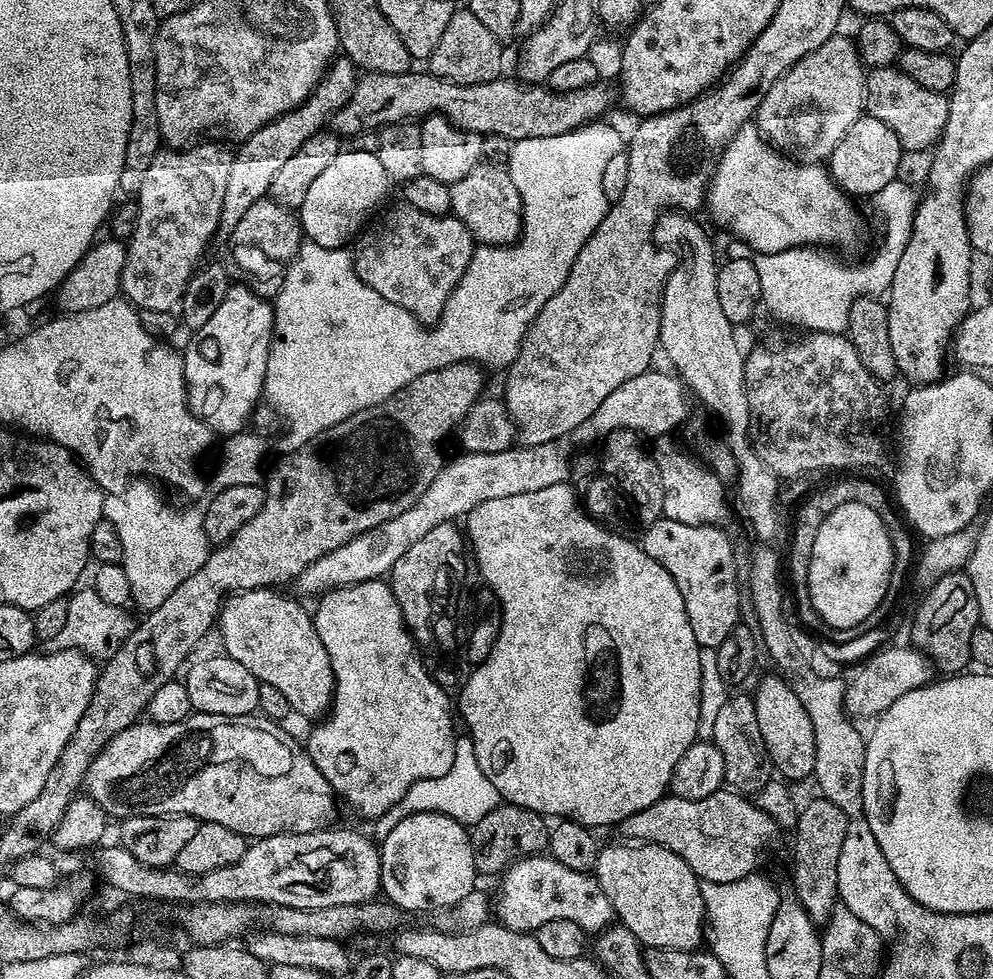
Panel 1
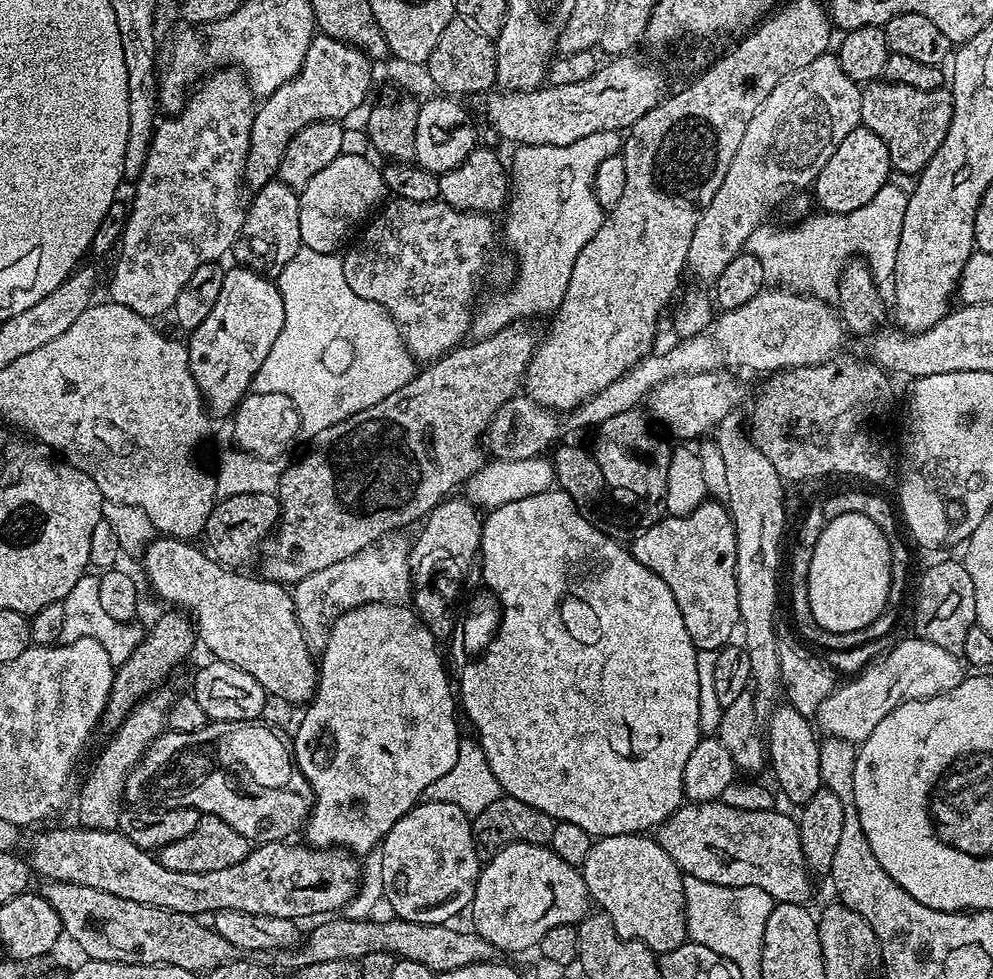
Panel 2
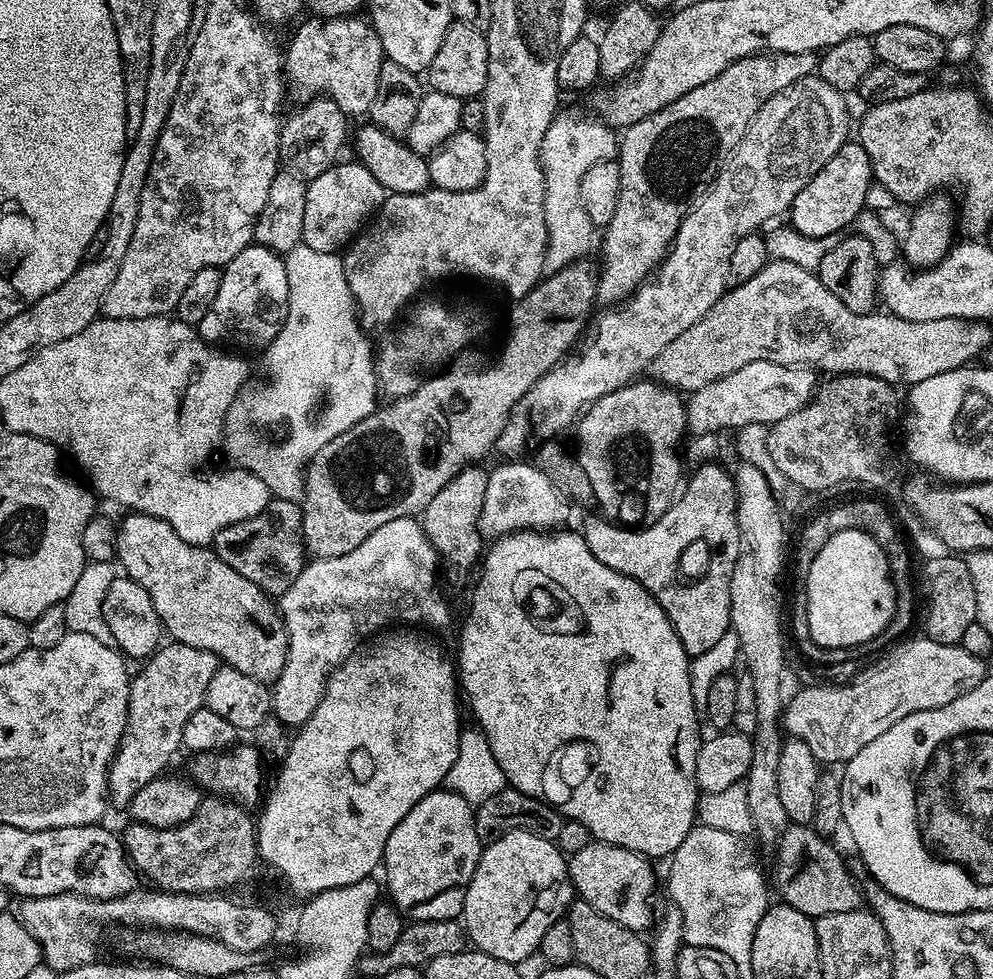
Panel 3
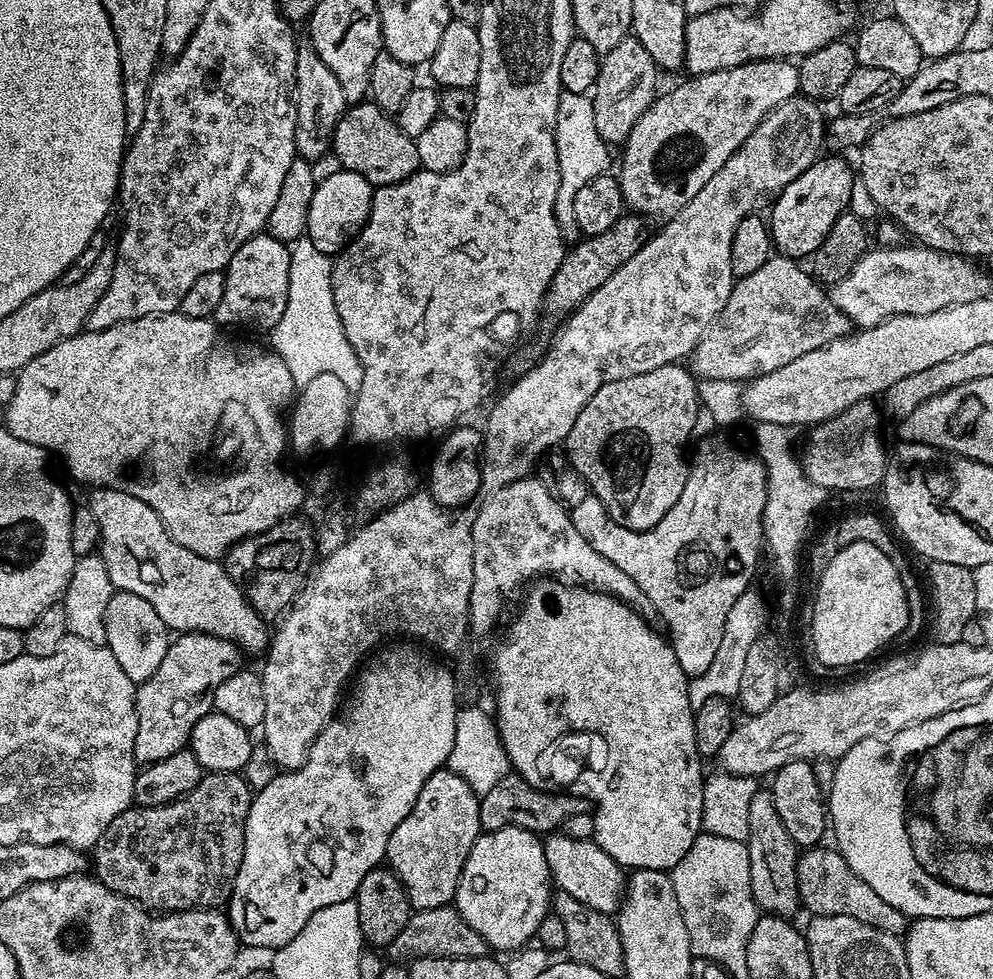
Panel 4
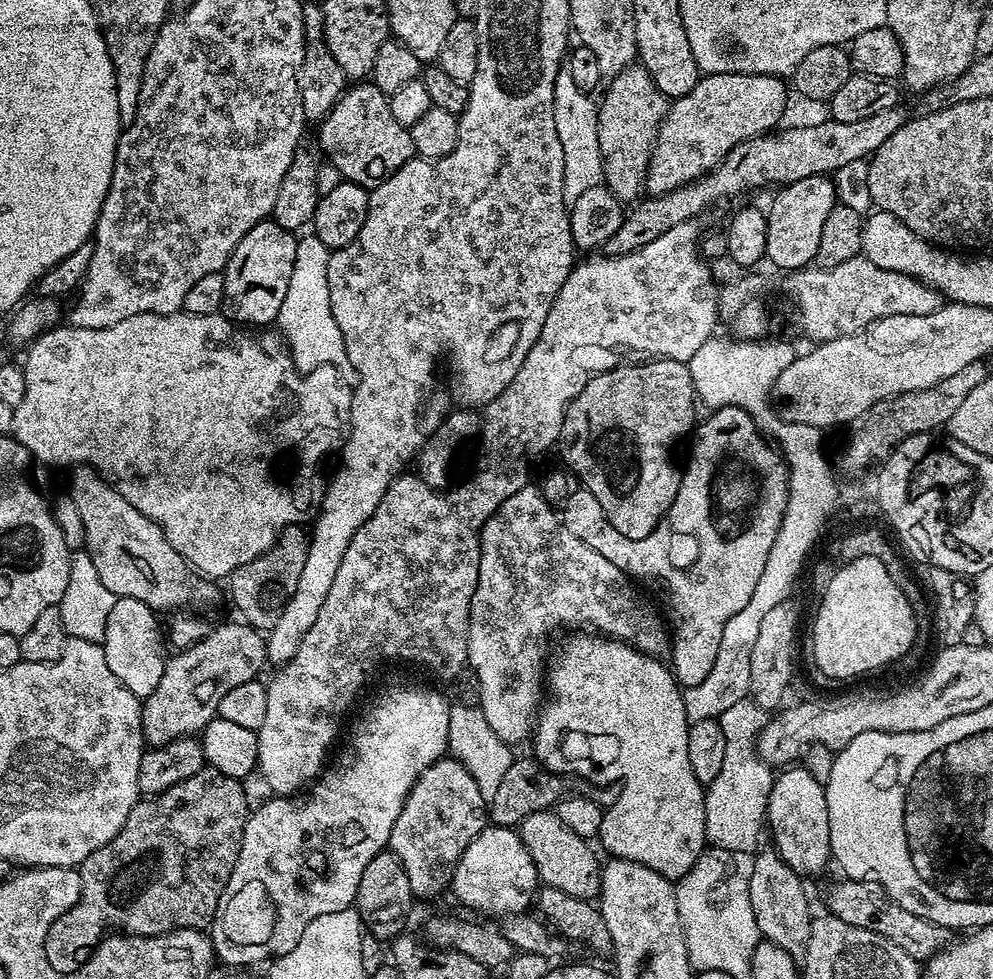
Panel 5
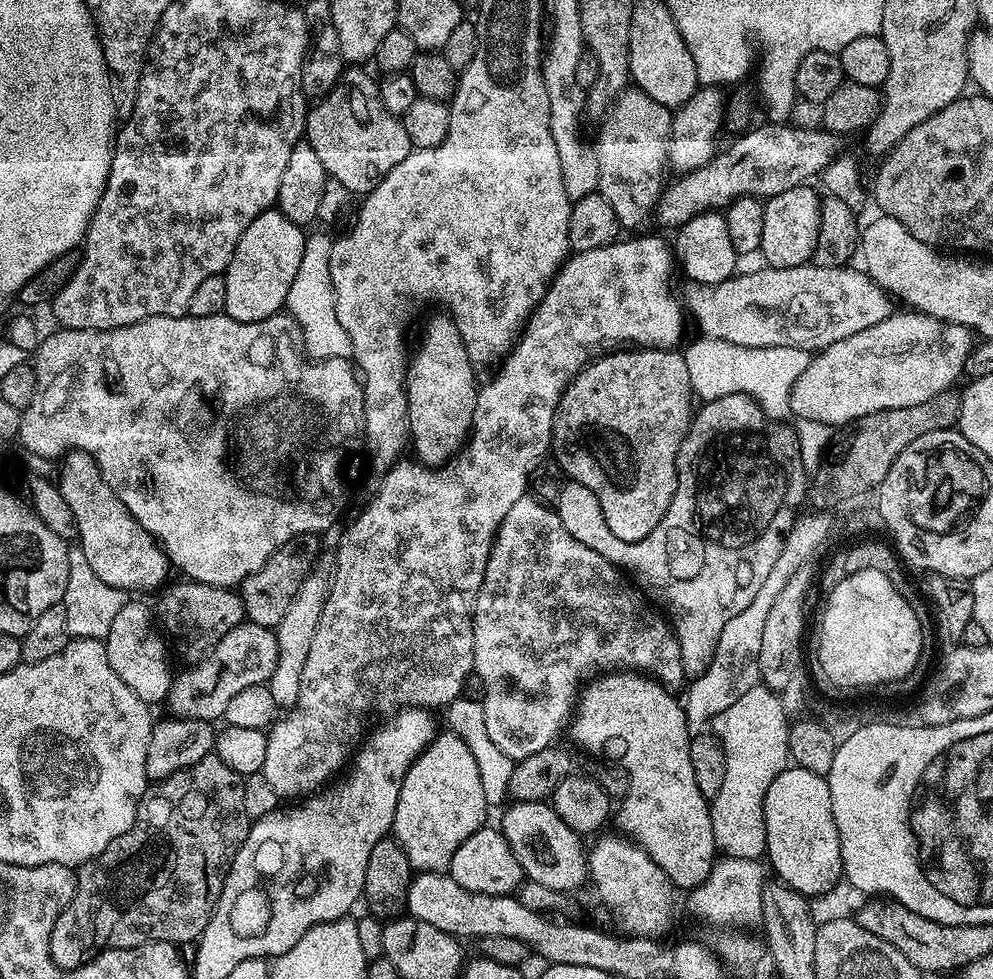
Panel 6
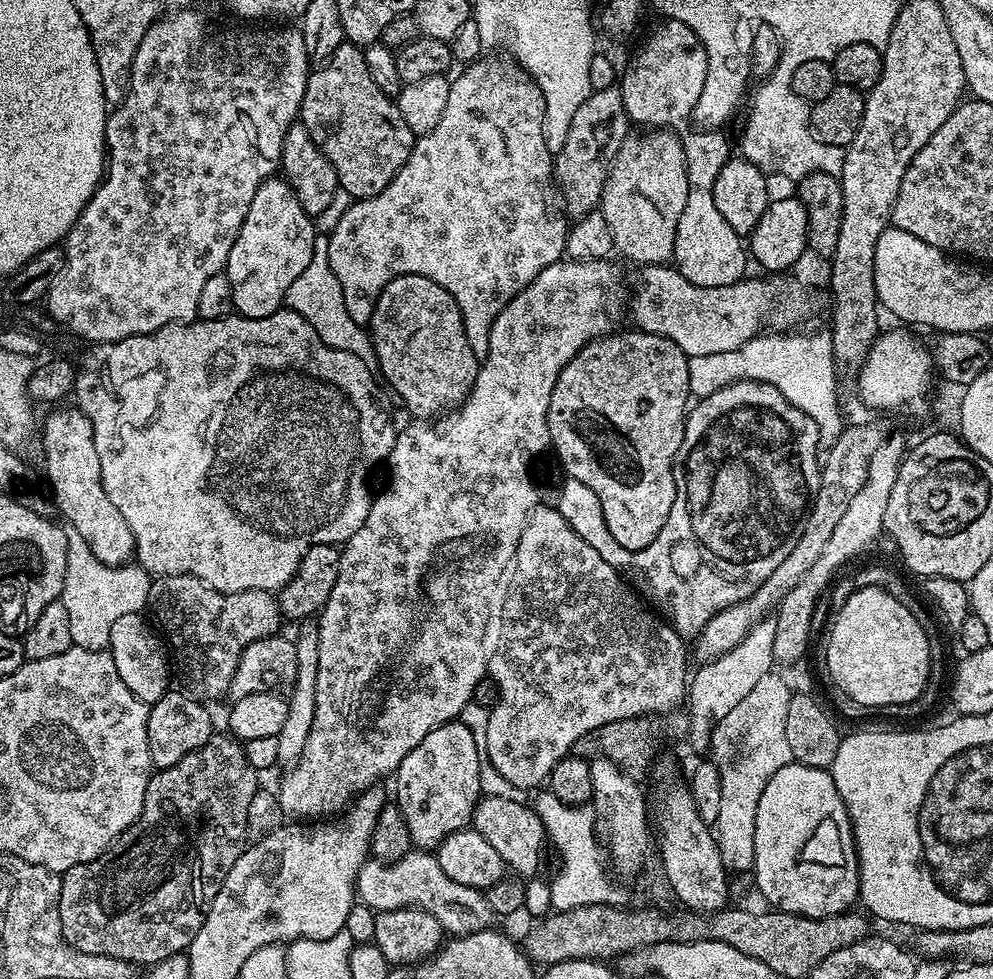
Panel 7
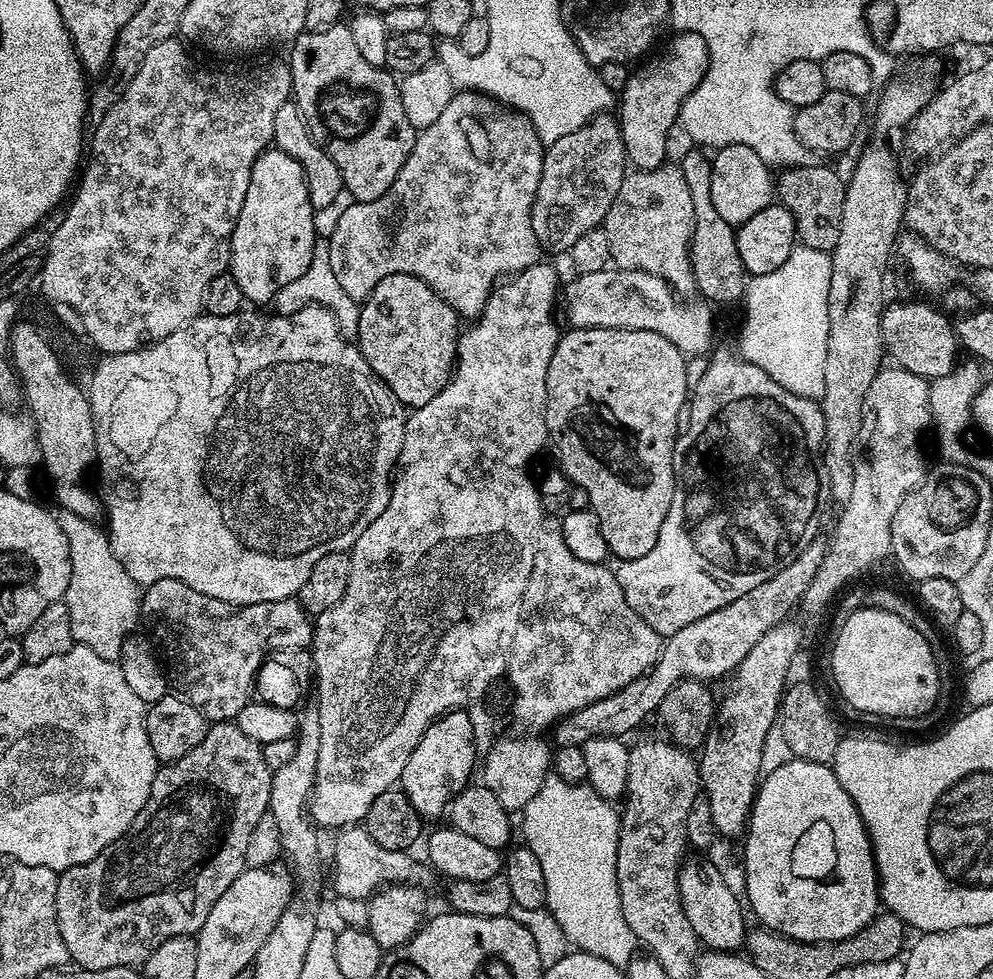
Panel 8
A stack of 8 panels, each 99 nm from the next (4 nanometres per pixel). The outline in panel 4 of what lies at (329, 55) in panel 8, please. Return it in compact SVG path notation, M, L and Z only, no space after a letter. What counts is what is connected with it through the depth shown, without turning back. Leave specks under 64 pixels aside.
M356 102L345 111L332 136L331 151L341 160L344 170L362 174L373 186L397 184L421 171L413 137L401 130L389 113L371 102Z

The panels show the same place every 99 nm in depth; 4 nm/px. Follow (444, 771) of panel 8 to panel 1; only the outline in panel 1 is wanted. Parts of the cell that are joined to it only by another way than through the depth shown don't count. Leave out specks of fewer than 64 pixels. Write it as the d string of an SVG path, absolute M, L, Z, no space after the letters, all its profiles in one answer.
M414 813L413 816L402 818L398 826L384 840L379 841L380 849L380 887L387 903L396 905L401 913L436 912L453 908L466 894L477 887L478 873L474 866L472 841L470 832L465 825L455 818L442 813Z

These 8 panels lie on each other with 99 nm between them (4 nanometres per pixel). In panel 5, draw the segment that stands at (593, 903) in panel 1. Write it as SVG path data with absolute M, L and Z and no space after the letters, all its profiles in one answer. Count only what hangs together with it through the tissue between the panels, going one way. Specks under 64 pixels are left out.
M485 826L470 842L470 846L466 846L466 850L452 875L450 892L453 892L466 907L481 912L481 914L476 914L484 918L496 918L492 916L511 918L527 913L529 911L528 903L531 900L533 903L538 892L538 877L536 875L536 863L532 860L530 850L525 846L519 831L499 826Z

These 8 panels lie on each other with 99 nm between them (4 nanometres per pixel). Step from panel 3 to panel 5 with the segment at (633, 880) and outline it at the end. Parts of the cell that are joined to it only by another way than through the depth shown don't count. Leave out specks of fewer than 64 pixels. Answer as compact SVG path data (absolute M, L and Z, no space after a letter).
M555 811L530 814L530 818L518 825L518 831L536 863L536 875L541 885L566 890L566 894L574 894L574 898L583 900L599 897L601 861L596 861L592 844L568 830Z

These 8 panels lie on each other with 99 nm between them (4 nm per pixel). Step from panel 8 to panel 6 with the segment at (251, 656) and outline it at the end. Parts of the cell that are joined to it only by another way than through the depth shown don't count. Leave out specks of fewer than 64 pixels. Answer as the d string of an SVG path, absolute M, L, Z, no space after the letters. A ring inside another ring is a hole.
M169 583L159 593L159 595L161 594L160 601L157 602L156 608L154 604L154 612L158 617L159 627L167 633L170 640L170 635L172 635L173 641L171 640L171 643L174 645L175 655L177 652L182 659L196 662L211 652L212 647L223 636L230 634L230 630L234 630L238 625L245 623L246 615L239 591L232 588L210 586L209 584L183 583ZM174 643L176 643L176 648Z

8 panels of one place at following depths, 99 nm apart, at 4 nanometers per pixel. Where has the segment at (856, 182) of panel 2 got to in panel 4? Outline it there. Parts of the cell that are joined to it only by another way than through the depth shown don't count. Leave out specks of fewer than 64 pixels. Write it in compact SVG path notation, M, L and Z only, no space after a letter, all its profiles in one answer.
M828 156L813 162L810 170L798 174L790 186L781 190L771 205L770 231L773 245L789 258L811 257L819 250L835 220L849 211L854 183L854 168L840 156Z

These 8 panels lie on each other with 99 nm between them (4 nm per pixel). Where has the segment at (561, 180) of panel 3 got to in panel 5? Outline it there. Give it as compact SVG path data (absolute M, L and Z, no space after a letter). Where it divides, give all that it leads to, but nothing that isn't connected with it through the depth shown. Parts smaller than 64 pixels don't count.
M567 70L556 75L554 86L554 122L558 130L558 142L562 142L564 159L564 202L572 205L590 186L598 186L604 179L604 159L598 146L598 104L591 100L585 89L574 86Z

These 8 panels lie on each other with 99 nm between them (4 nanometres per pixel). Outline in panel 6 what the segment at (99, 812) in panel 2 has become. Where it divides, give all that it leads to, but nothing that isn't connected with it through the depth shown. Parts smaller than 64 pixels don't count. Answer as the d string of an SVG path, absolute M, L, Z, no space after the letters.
M251 622L238 625L230 634L212 647L212 651L198 660L192 668L177 675L168 691L167 706L172 707L175 716L185 716L195 720L216 722L223 717L226 705L234 698L234 694L246 690L246 686L267 684L274 674L280 650L276 641L276 633L266 626L258 626Z

